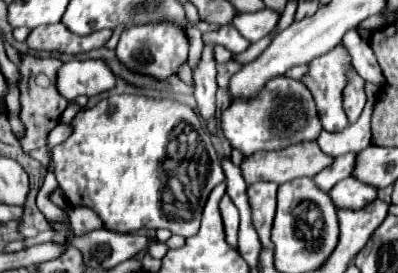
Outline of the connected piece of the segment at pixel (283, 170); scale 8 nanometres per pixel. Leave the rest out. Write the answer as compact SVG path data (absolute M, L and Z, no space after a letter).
M308 141L308 143L296 143L290 145L288 149L280 149L280 151L260 151L260 153L252 153L246 155L240 163L244 181L248 185L258 183L258 181L272 181L272 183L286 183L298 177L314 177L316 173L320 173L322 169L326 169L328 165L332 165L332 157L324 155L318 147L316 141Z

